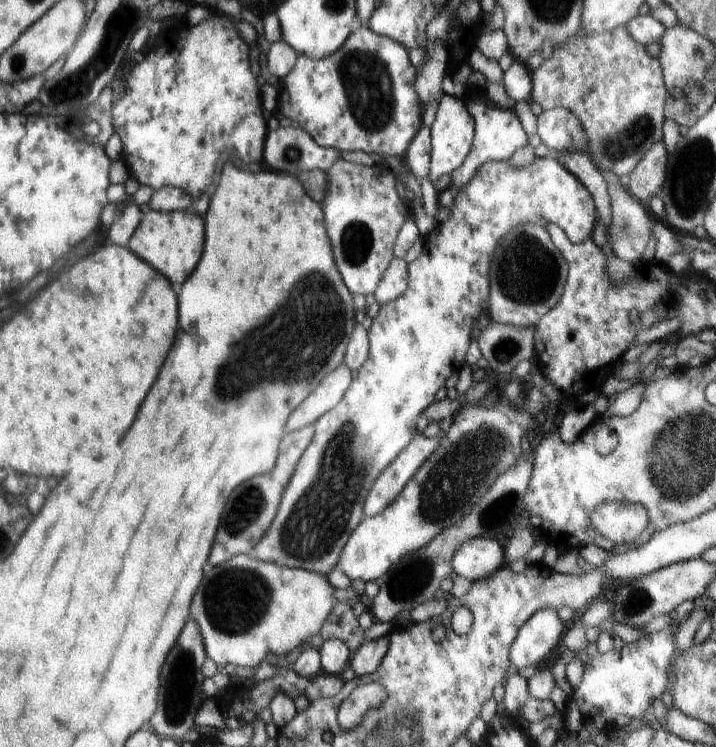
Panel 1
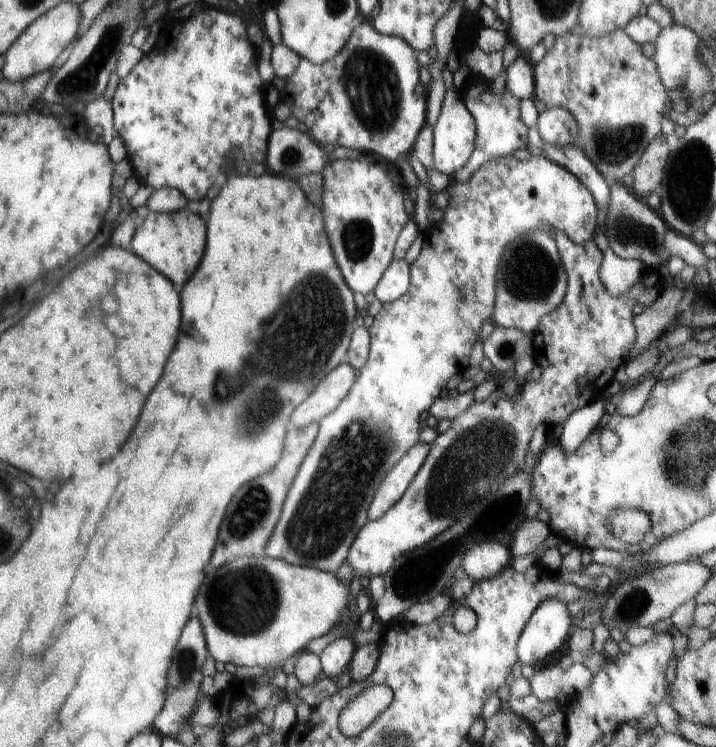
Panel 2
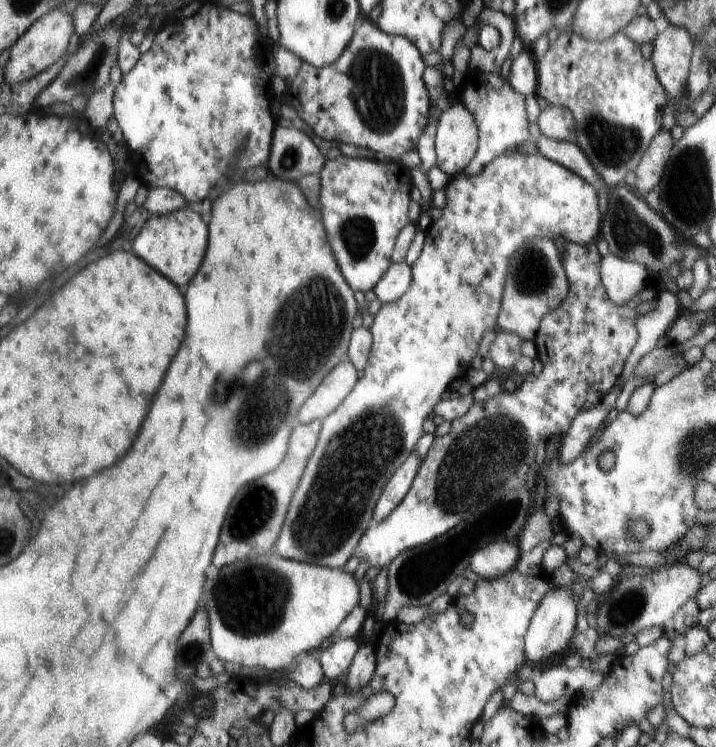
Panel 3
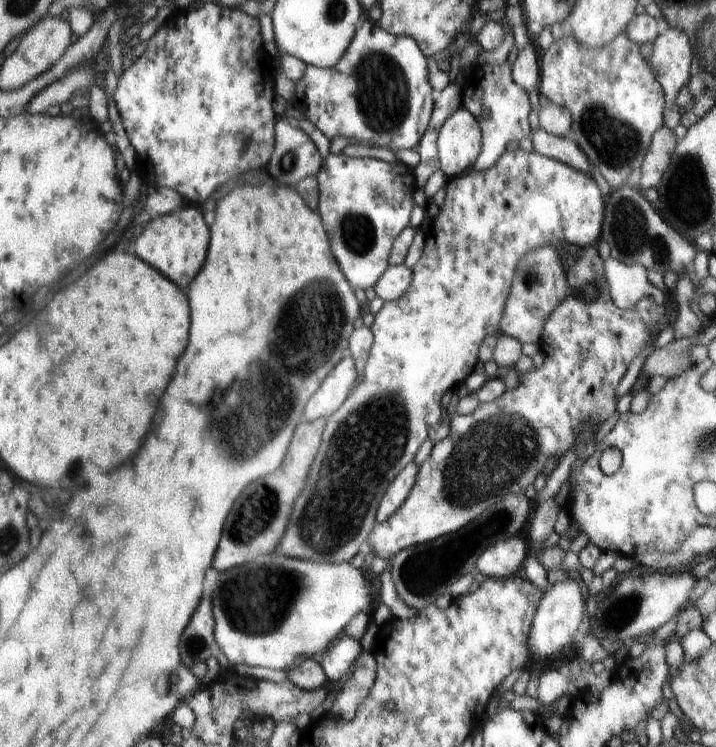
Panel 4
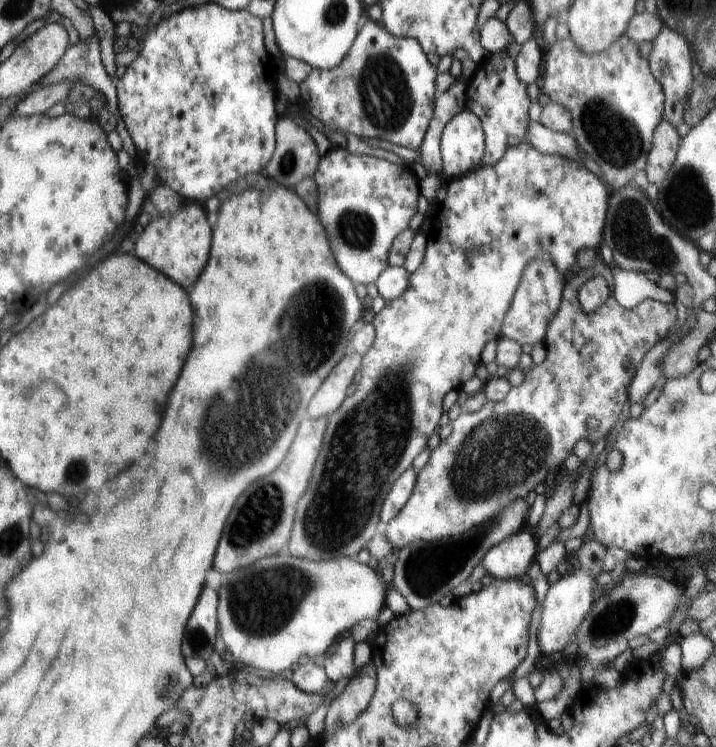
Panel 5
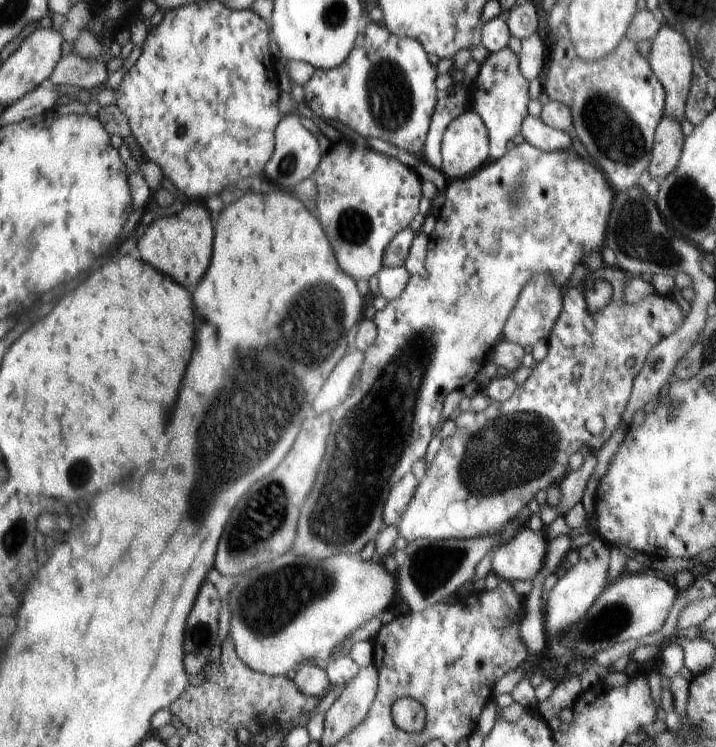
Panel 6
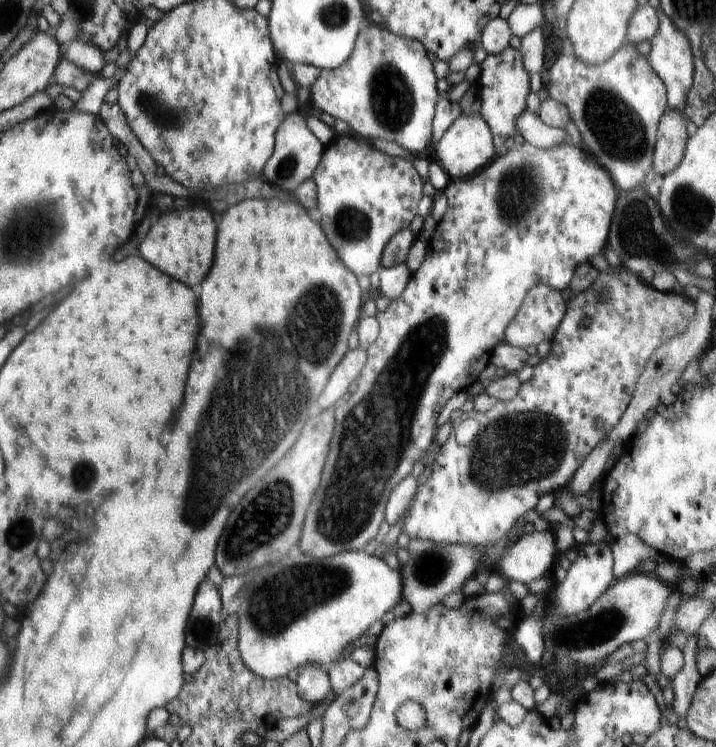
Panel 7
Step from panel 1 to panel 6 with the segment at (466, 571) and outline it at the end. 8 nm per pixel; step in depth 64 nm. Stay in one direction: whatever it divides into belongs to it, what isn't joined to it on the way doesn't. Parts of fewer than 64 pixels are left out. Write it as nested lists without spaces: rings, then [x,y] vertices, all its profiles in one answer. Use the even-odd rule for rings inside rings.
[[[522,528],[492,554],[491,573],[501,580],[531,580],[535,582],[546,558],[548,542],[544,530]]]

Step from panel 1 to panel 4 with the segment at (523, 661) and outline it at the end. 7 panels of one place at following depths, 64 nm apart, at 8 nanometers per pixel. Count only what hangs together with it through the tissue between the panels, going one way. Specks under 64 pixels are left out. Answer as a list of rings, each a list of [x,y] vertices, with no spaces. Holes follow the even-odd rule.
[[[569,577],[549,586],[538,603],[529,630],[527,645],[532,657],[546,658],[568,648],[573,643],[574,636],[577,636],[576,632],[586,613],[586,603],[580,583],[574,578]]]

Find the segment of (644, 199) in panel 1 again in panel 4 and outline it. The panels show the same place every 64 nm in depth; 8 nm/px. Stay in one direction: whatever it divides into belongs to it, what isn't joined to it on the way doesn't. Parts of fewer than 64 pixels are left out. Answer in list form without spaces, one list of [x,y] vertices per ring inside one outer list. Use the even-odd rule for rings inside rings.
[[[662,125],[651,138],[651,143],[642,160],[642,176],[640,176],[639,189],[656,187],[669,168],[670,159],[674,154],[677,139],[673,130]]]

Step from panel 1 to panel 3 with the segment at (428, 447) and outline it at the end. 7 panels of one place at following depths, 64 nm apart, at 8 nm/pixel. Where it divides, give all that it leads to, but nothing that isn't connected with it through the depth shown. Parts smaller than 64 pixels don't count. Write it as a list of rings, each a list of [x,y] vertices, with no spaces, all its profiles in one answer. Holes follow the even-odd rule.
[[[412,452],[406,462],[392,474],[392,478],[388,480],[388,484],[384,486],[378,502],[372,513],[372,522],[382,522],[389,514],[404,500],[408,490],[412,486],[412,481],[420,468],[423,458],[418,453]]]

